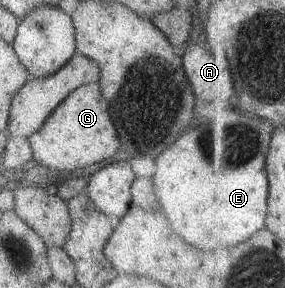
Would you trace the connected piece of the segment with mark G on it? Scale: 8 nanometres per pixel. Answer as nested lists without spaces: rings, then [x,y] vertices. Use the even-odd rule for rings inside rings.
[[[97,83],[73,89],[45,119],[41,128],[27,138],[32,160],[57,172],[71,172],[101,160],[107,160],[119,150],[117,131],[110,121],[108,104]]]

